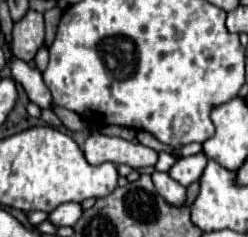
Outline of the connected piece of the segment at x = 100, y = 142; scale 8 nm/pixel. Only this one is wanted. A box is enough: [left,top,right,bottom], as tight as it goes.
[82,133,158,169]

